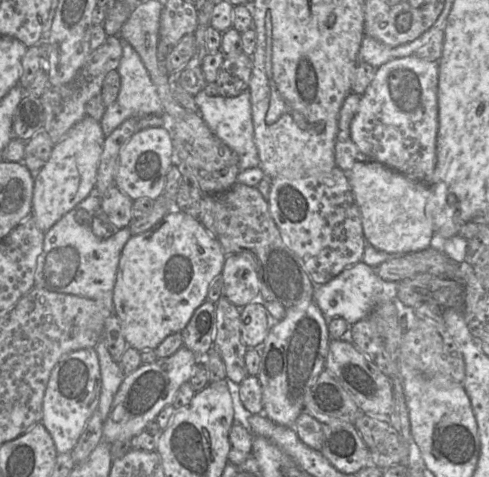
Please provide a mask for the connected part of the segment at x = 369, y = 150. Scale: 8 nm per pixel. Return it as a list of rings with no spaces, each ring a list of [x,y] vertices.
[[[416,55],[393,59],[376,69],[350,123],[357,161],[380,162],[411,179],[430,182],[437,162],[438,72],[437,61]]]

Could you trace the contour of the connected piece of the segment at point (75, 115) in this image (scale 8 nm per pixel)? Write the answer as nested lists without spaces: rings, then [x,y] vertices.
[[[118,35],[106,37],[103,44],[92,50],[75,77],[61,86],[47,85],[40,97],[44,107],[44,130],[54,144],[59,142],[68,131],[86,116],[100,121],[106,106],[102,101],[101,90],[105,76],[117,70],[123,54],[122,40]]]

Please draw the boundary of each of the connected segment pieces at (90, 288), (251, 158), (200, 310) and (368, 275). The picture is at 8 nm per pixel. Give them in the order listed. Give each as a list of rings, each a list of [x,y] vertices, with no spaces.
[[[97,189],[81,201],[74,209],[66,213],[44,235],[43,251],[37,259],[35,286],[46,290],[87,297],[96,301],[105,319],[115,314],[113,292],[122,250],[132,237],[129,227],[124,227],[107,239],[96,237],[91,226],[76,222],[78,209],[85,209],[94,215],[99,209],[102,196]]]
[[[247,89],[236,97],[213,97],[202,90],[194,96],[194,100],[199,108],[199,114],[210,130],[237,154],[240,171],[259,167],[260,160],[254,142],[250,91]]]
[[[206,300],[193,313],[181,332],[183,346],[197,357],[204,357],[213,348],[216,330],[215,304]]]
[[[363,261],[344,269],[326,284],[315,287],[314,301],[324,316],[331,320],[341,317],[349,325],[369,316],[379,305],[397,298],[397,282],[384,281],[376,273],[375,269]]]

